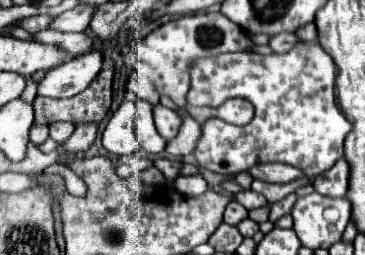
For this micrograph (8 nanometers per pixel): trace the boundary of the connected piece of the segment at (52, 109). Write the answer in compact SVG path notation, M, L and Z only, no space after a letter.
M103 68L97 78L73 98L35 98L35 124L101 122L111 108L111 82L113 68Z

